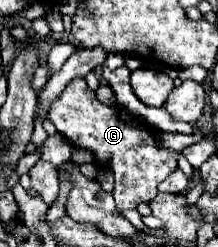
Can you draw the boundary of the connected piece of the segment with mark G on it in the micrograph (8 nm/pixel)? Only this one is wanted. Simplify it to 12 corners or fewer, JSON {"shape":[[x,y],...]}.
{"shape":[[85,78],[49,118],[113,172],[117,214],[151,202],[177,152]]}

